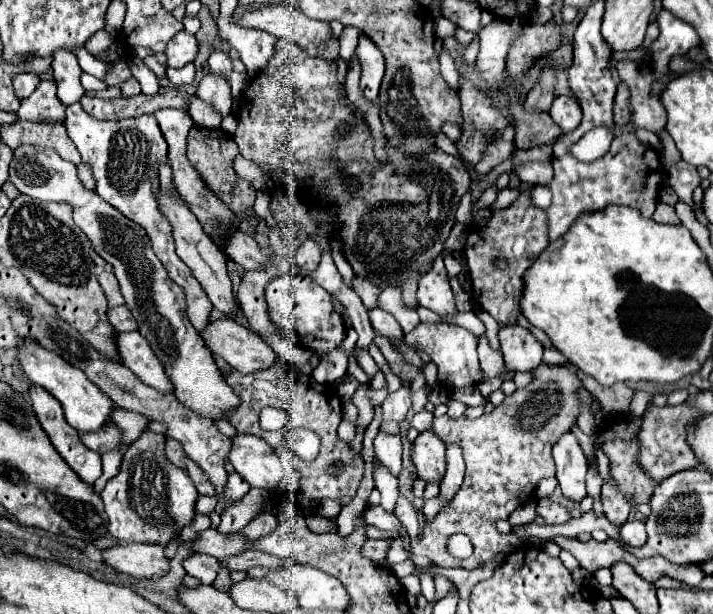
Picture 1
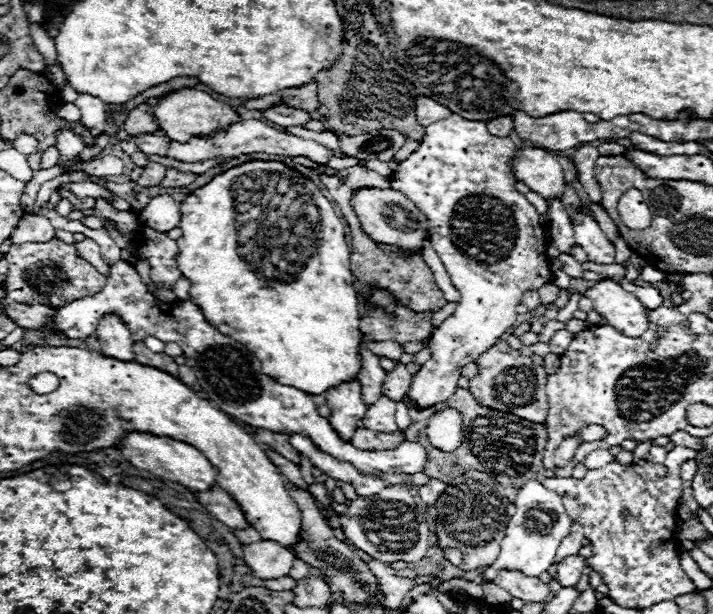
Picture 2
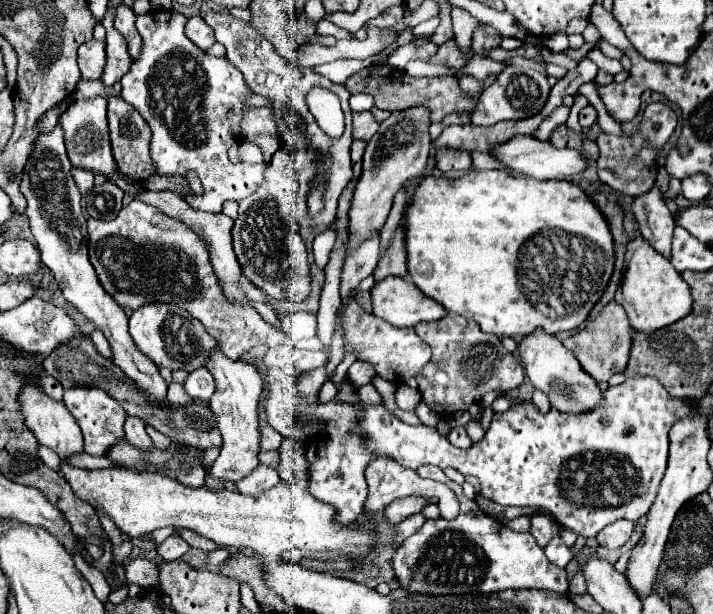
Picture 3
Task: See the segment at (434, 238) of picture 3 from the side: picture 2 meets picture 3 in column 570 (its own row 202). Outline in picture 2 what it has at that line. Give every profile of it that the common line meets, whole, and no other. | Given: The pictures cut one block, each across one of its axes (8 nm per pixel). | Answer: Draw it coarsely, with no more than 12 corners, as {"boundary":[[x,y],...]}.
{"boundary":[[248,162],[182,204],[190,300],[280,384],[362,368],[330,200]]}

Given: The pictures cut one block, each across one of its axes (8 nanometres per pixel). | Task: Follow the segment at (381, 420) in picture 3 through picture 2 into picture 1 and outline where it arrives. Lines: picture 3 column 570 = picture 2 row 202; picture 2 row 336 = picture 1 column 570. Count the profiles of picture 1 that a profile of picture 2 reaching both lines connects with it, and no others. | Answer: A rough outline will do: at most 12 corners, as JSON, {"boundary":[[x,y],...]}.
{"boundary":[[572,432],[554,444],[564,496],[586,496],[588,460]]}

